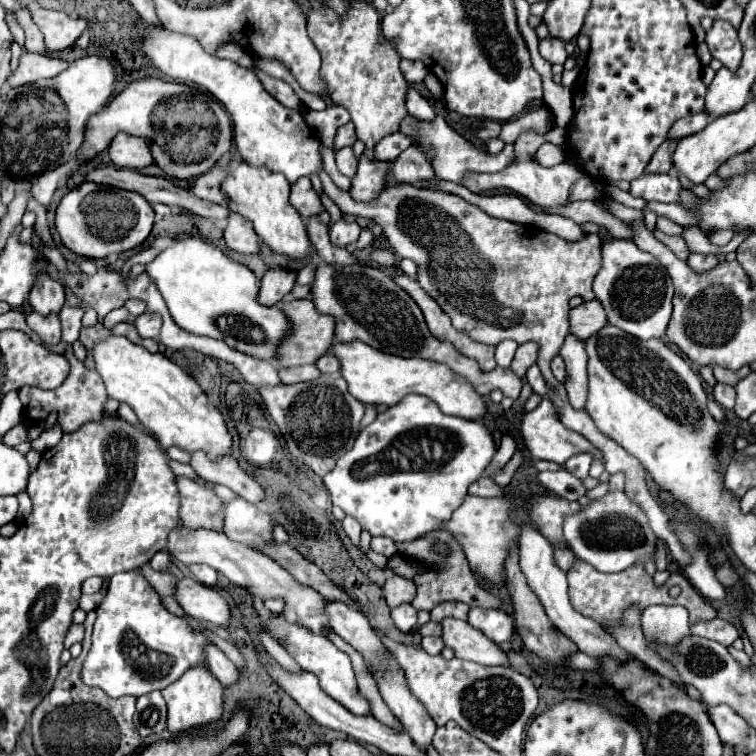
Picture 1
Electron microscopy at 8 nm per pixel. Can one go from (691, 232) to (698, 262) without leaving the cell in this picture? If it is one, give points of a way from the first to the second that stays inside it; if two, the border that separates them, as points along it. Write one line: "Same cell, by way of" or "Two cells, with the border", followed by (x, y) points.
Two cells, with the border (691, 252), (714, 254), (721, 258)

